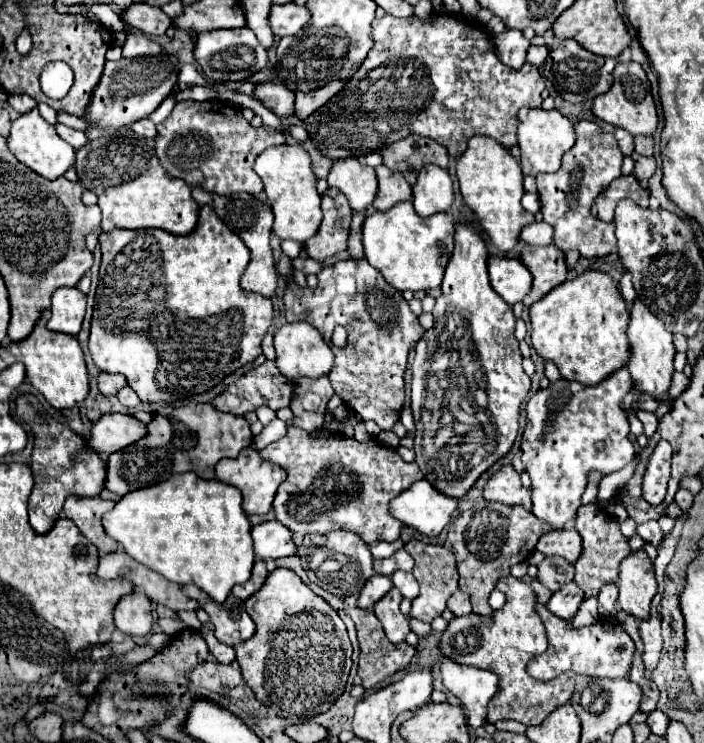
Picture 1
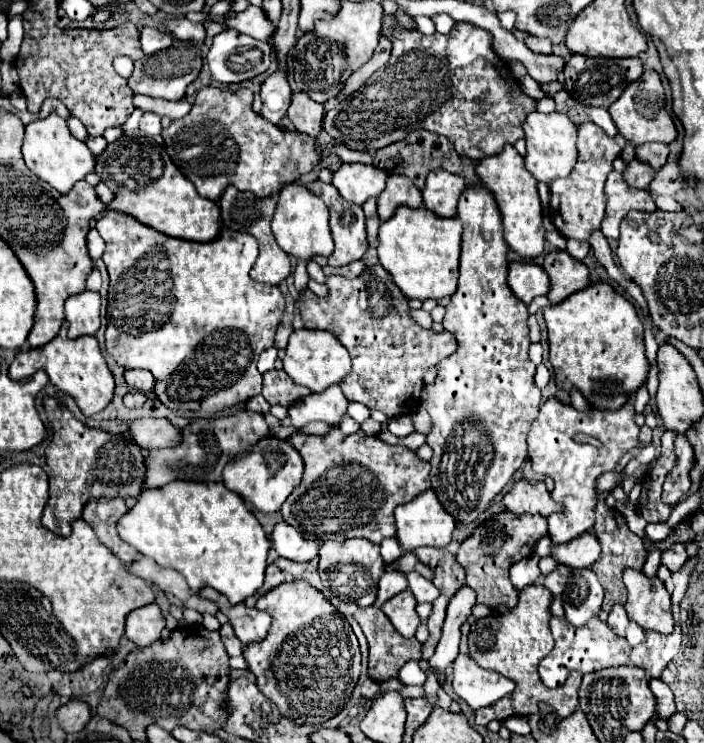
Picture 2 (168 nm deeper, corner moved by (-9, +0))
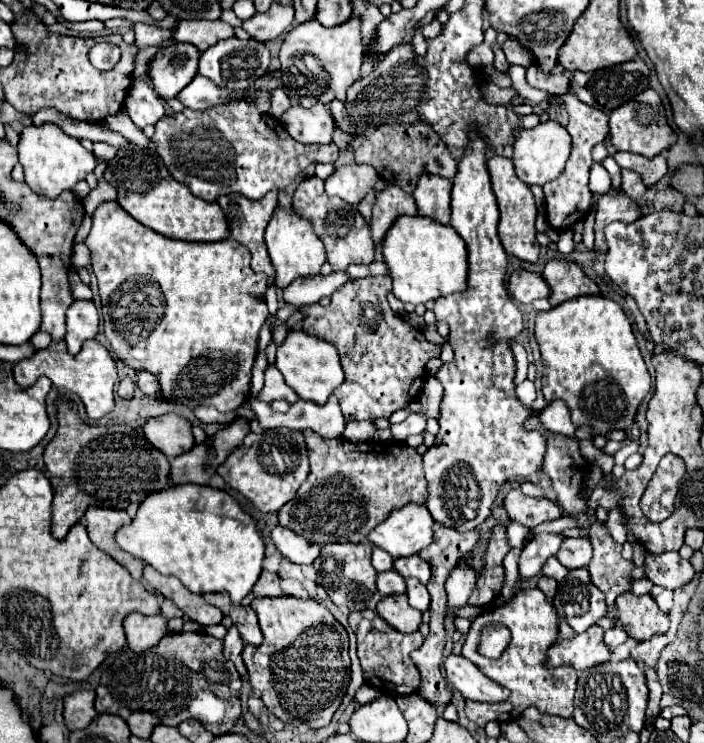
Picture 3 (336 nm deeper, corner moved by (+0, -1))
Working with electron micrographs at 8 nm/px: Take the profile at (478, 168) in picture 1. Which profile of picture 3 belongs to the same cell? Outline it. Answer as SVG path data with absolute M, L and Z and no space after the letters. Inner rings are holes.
M490 156L488 158L488 172L492 178L492 190L496 194L498 200L498 208L500 208L500 226L498 226L498 234L502 240L504 250L510 256L516 256L518 260L524 262L538 262L540 256L540 244L536 240L536 202L534 196L530 192L530 188L518 180L518 176L514 174L514 164L510 158L502 158L502 156Z

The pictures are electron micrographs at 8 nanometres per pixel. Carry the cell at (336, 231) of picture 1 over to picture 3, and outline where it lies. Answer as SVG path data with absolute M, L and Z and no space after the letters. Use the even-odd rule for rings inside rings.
M316 176L304 178L294 192L294 210L312 222L316 236L326 246L328 262L334 270L346 270L350 264L370 264L374 260L374 242L370 240L368 222L362 214L340 198L332 198L324 192L324 182Z

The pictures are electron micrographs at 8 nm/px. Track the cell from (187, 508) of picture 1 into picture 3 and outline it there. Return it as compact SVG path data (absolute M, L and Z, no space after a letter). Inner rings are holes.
M178 484L150 494L132 524L116 532L116 542L162 574L180 578L190 592L226 590L234 604L252 590L264 560L264 542L252 516L228 492L200 484Z

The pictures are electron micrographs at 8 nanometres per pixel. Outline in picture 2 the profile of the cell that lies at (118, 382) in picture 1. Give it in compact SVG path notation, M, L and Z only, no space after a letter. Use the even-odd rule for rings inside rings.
M139 369L125 371L125 381L129 389L135 389L135 391L147 393L153 389L153 375L149 371L139 371Z

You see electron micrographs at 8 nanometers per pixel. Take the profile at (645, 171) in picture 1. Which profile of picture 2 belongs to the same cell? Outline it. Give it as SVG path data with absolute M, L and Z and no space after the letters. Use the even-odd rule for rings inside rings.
M633 159L629 163L629 169L625 171L625 181L631 185L631 187L637 187L637 189L647 189L649 183L653 179L653 172L649 173L649 165L639 161L639 159Z

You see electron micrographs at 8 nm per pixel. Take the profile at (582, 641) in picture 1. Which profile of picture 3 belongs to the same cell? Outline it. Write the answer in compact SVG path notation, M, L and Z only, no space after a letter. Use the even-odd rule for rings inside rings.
M592 626L586 632L576 634L572 640L558 640L548 650L550 668L570 664L578 672L582 672L586 668L592 668L608 660L610 660L610 650L604 644L604 630L600 626Z

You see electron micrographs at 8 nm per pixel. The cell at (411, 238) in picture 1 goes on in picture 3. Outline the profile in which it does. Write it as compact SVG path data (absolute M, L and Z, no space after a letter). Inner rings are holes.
M400 216L388 230L382 252L394 280L394 294L402 302L426 304L468 286L468 250L452 226L422 216Z

